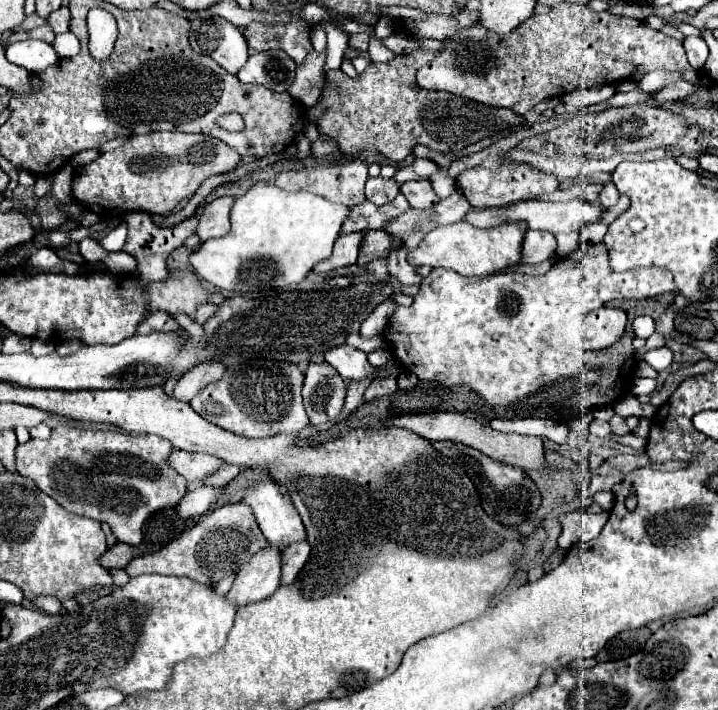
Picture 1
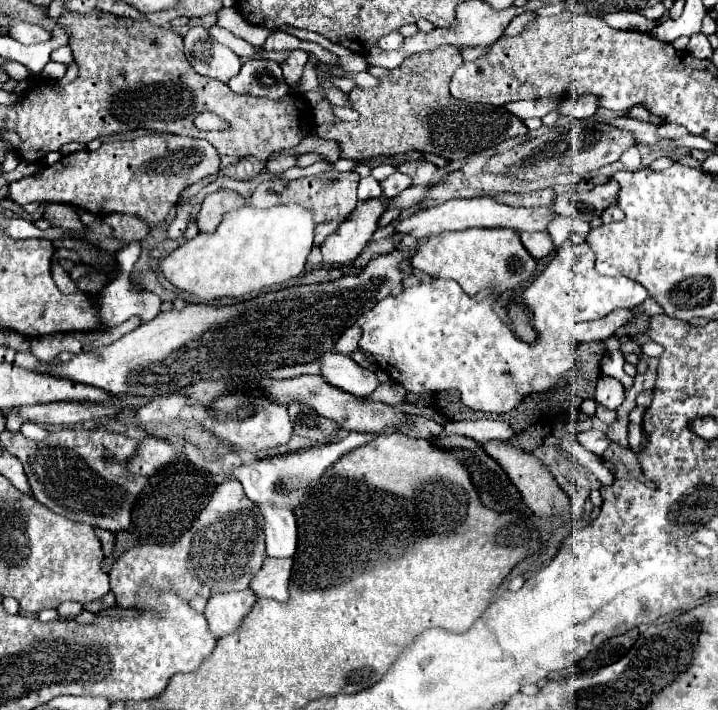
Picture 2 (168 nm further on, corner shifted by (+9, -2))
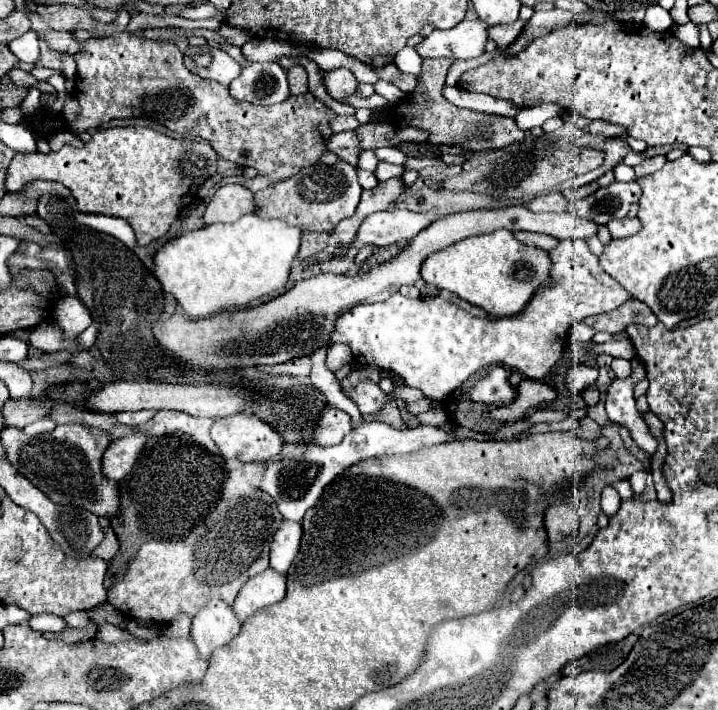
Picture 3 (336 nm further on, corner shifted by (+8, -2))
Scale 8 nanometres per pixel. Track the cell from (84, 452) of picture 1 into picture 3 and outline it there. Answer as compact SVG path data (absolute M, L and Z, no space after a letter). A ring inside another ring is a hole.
M67 423L57 425L49 433L27 437L17 427L5 427L1 441L5 445L9 463L53 503L83 507L99 517L109 517L119 511L117 483L105 479L101 473L101 457L113 441L109 433L77 423Z

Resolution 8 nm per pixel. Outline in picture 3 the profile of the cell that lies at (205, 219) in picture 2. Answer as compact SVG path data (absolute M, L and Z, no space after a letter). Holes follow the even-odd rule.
M229 183L229 185L221 185L215 195L211 197L211 201L205 207L205 223L217 223L217 221L237 221L241 215L253 213L255 211L255 201L253 201L253 193L245 187L245 185L237 185L237 183Z

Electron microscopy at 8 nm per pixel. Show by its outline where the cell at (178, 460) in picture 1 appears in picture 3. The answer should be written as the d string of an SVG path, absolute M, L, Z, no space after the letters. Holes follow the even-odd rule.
M141 433L127 435L111 441L111 447L103 453L103 475L111 481L123 479L135 465L139 453L145 447L147 437Z

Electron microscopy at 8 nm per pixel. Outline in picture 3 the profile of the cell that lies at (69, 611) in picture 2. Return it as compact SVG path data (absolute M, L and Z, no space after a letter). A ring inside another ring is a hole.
M71 611L65 617L65 621L67 621L69 627L87 627L89 625L89 615L85 611Z

